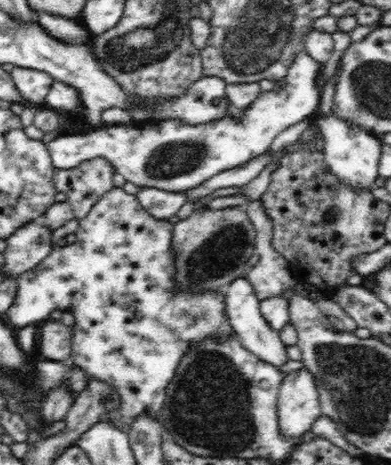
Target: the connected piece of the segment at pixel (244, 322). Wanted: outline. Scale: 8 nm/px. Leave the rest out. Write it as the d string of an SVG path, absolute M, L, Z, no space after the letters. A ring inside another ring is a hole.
M246 276L235 277L229 285L222 288L221 292L223 293L223 300L225 300L225 316L233 326L233 332L240 339L242 346L249 348L255 355L258 355L258 359L270 363L278 370L281 369L281 365L287 363L288 357L285 351L287 346L281 341L279 332L269 326L260 312L260 301L254 294L253 286L246 280Z

